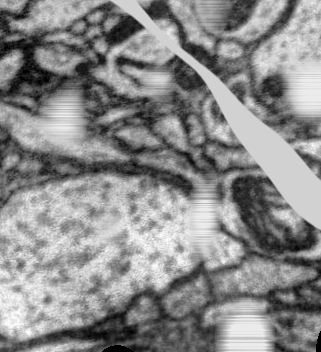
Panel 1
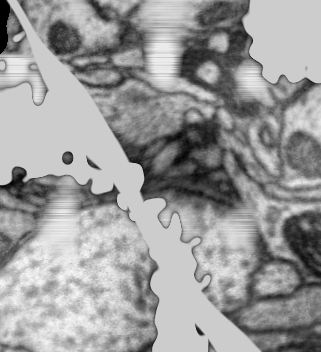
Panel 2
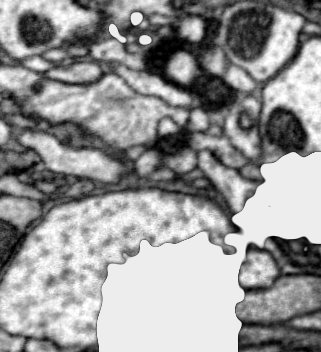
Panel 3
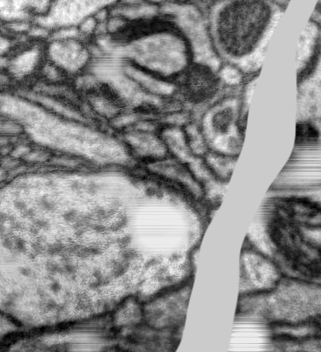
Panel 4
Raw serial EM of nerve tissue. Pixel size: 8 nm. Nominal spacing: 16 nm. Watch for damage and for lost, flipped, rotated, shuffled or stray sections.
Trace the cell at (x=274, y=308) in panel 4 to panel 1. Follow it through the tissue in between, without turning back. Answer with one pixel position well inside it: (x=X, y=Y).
(x=258, y=276)

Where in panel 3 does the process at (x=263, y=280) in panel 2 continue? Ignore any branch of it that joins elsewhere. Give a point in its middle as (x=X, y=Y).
(x=256, y=269)

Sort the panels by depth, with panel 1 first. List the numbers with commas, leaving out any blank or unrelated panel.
1, 4, 3, 2

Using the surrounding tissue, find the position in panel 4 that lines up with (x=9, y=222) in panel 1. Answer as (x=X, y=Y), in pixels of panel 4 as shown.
(x=8, y=199)

